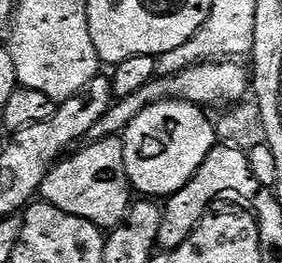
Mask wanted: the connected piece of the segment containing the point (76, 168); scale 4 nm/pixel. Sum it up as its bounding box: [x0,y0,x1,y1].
[39,136,134,231]

